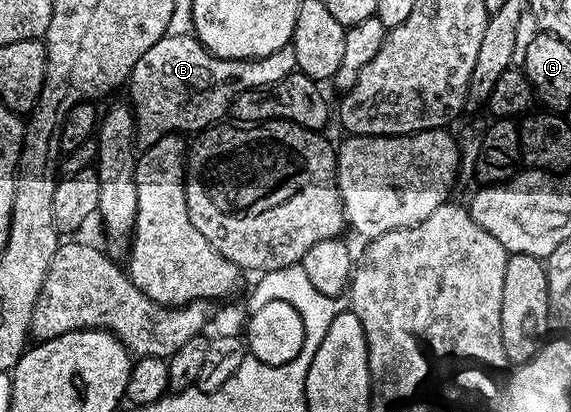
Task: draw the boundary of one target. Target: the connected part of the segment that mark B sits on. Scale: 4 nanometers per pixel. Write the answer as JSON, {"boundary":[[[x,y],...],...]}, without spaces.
{"boundary":[[[192,33],[186,35],[168,35],[158,39],[138,63],[134,63],[134,71],[128,77],[126,92],[127,100],[136,117],[136,139],[141,146],[147,147],[158,143],[158,139],[179,134],[179,129],[203,131],[219,122],[223,113],[231,110],[236,96],[248,89],[267,89],[268,86],[286,79],[291,73],[297,72],[294,59],[294,47],[291,43],[282,46],[265,57],[252,57],[248,61],[235,61],[215,57],[208,48]]]}

